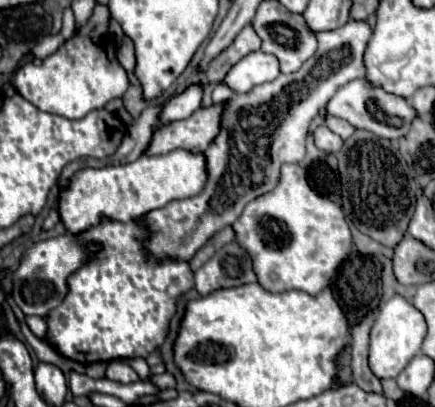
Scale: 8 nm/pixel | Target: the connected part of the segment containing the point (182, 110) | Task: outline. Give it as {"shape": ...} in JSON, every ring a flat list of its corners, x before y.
{"shape":[[190,86,184,94,174,96,162,110,160,114,160,124,172,124,178,120,190,118,198,108,202,100,202,88,200,86]]}

